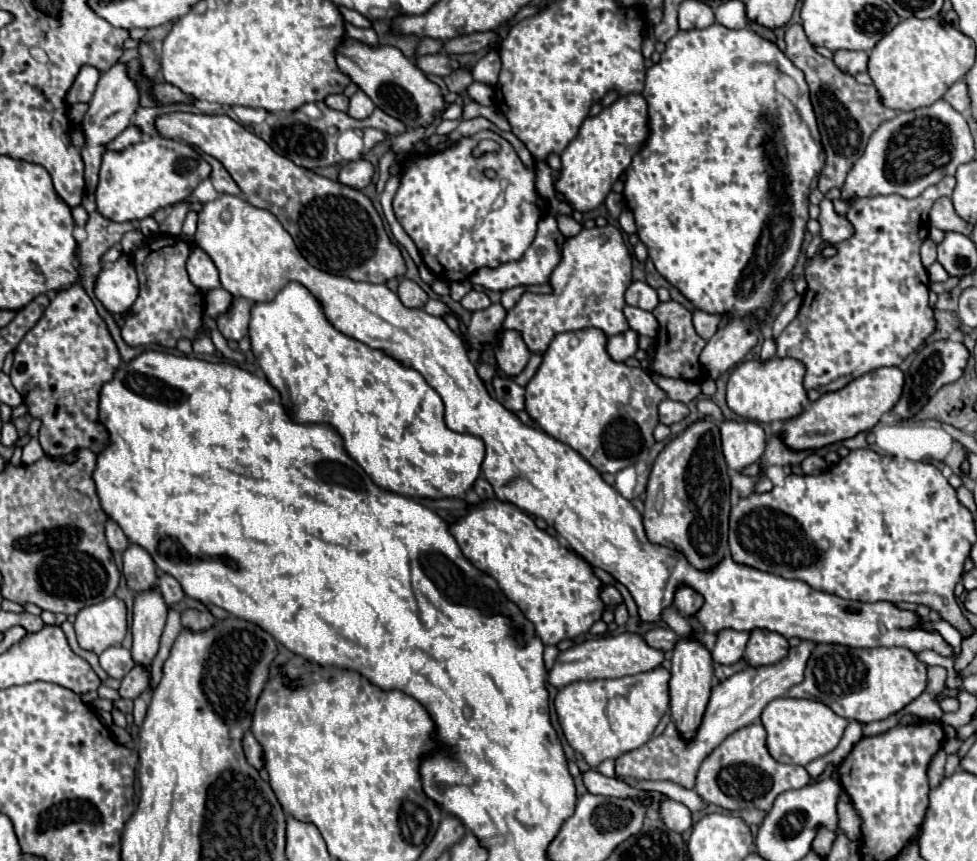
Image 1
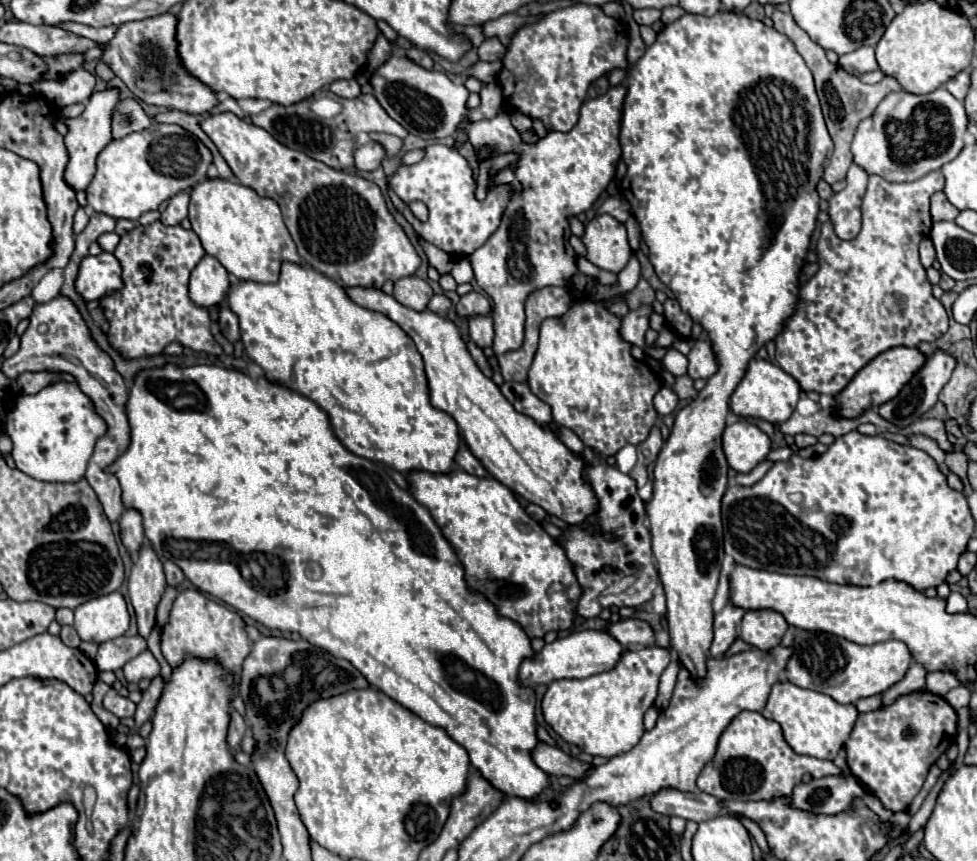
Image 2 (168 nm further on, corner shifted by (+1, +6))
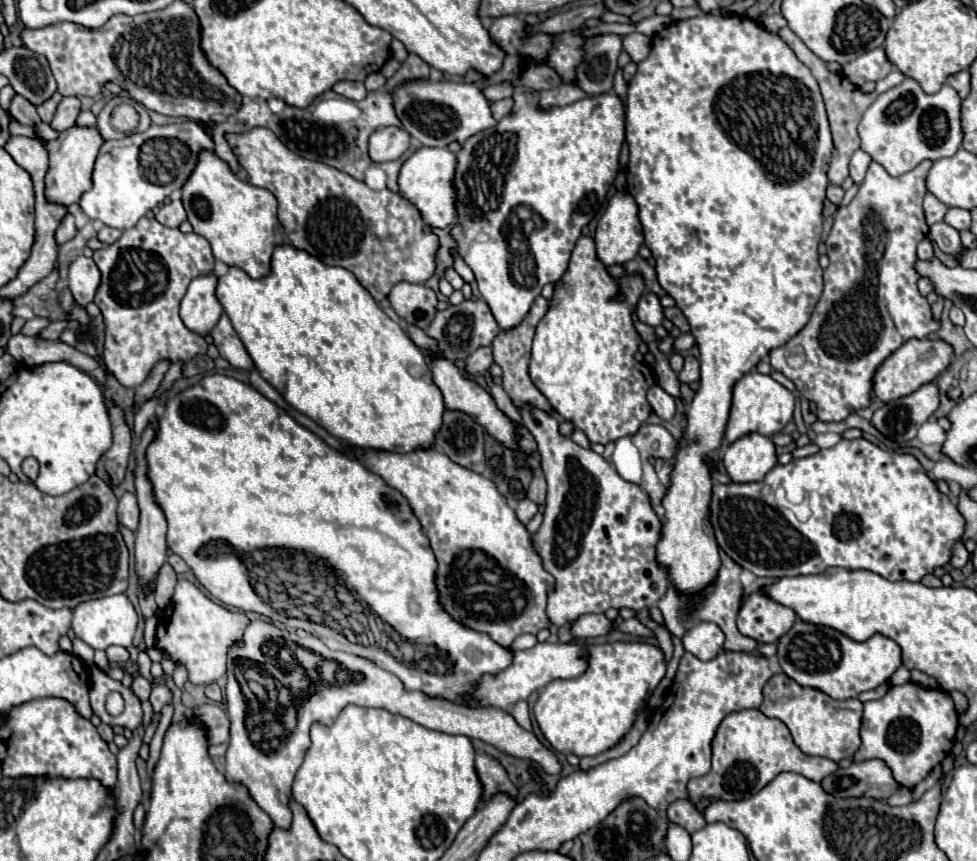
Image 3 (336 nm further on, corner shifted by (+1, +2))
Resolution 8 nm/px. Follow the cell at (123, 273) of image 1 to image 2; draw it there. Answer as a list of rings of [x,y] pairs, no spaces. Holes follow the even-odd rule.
[[[113,253],[85,257],[81,261],[75,287],[85,297],[85,301],[103,299],[103,297],[119,291],[123,287],[119,259]]]

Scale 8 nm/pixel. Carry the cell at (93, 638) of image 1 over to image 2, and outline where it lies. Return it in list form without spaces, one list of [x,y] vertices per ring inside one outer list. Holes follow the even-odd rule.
[[[119,591],[85,601],[75,609],[75,631],[81,641],[103,643],[125,635],[129,629],[129,611]]]

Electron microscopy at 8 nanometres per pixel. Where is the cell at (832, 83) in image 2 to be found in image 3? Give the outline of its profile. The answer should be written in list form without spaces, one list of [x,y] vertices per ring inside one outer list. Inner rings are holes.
[[[783,27],[779,31],[779,37],[793,49],[793,53],[797,55],[797,59],[815,75],[815,79],[819,81],[821,87],[821,95],[827,107],[827,117],[829,117],[829,125],[831,125],[831,135],[833,135],[833,155],[831,155],[831,165],[829,165],[829,183],[831,185],[841,185],[847,175],[849,175],[849,159],[851,155],[859,149],[859,135],[857,135],[857,125],[861,121],[861,115],[865,113],[865,109],[877,99],[879,93],[895,87],[897,83],[901,83],[905,79],[905,75],[899,69],[893,69],[885,79],[877,81],[877,89],[873,93],[863,93],[859,87],[855,87],[845,75],[835,75],[827,69],[825,61],[817,59],[817,55],[813,55],[805,43],[801,43],[801,39],[797,39],[797,35],[793,35],[793,31],[789,31],[789,27]]]

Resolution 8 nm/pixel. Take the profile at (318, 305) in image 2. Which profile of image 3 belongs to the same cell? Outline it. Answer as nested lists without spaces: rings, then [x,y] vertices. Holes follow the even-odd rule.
[[[275,245],[267,277],[251,279],[243,269],[233,265],[217,279],[215,295],[261,377],[269,381],[291,407],[311,417],[333,437],[355,447],[397,449],[397,453],[433,445],[433,435],[437,435],[441,427],[441,411],[445,411],[445,405],[441,391],[433,383],[429,363],[411,337],[381,311],[377,301],[351,271],[325,265],[293,245]]]

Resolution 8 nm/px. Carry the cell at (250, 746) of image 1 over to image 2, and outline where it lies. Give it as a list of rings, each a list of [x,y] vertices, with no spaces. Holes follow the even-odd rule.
[[[233,711],[231,713],[231,723],[229,723],[229,737],[227,737],[229,747],[233,751],[241,751],[241,739],[243,739],[245,731],[247,731],[247,725],[245,725],[243,717],[237,711]]]

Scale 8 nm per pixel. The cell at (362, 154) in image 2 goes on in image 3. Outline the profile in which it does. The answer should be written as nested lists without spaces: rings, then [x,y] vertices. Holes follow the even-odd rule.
[[[381,127],[369,139],[369,155],[373,161],[399,159],[409,149],[411,135],[401,127]]]

